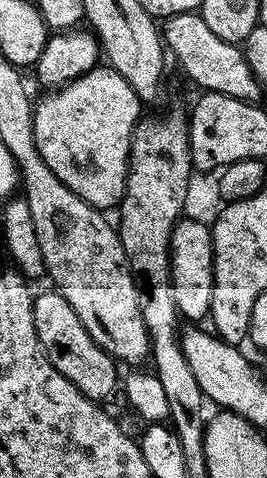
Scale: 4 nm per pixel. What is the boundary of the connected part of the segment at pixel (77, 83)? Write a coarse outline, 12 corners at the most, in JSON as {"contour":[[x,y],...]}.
{"contour":[[101,65],[36,100],[35,145],[98,209],[125,196],[135,89]]}

